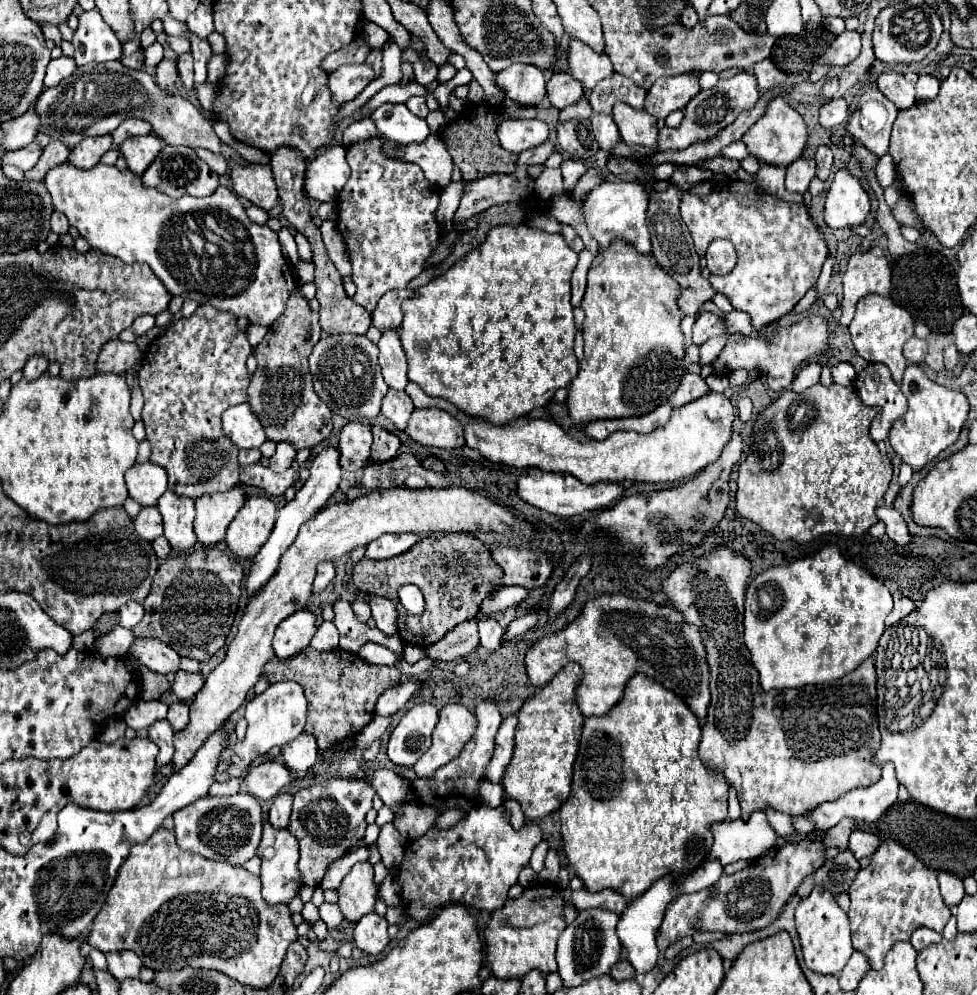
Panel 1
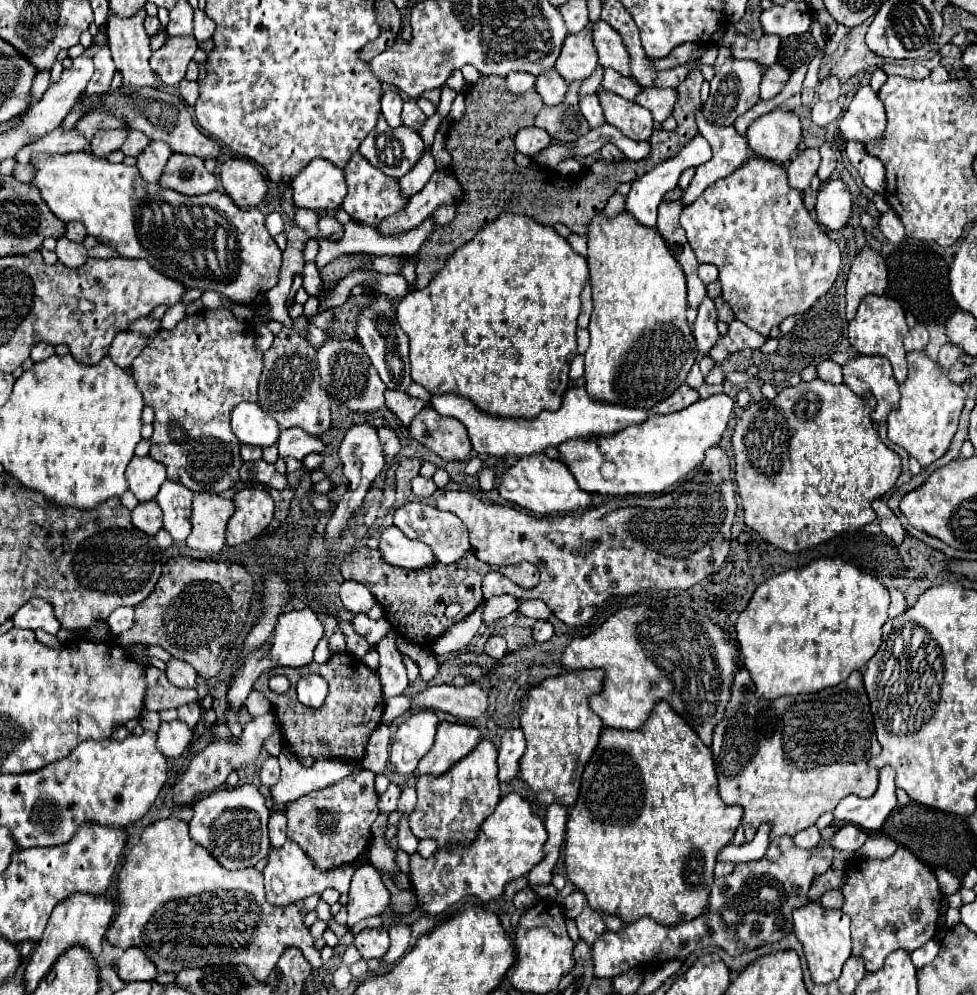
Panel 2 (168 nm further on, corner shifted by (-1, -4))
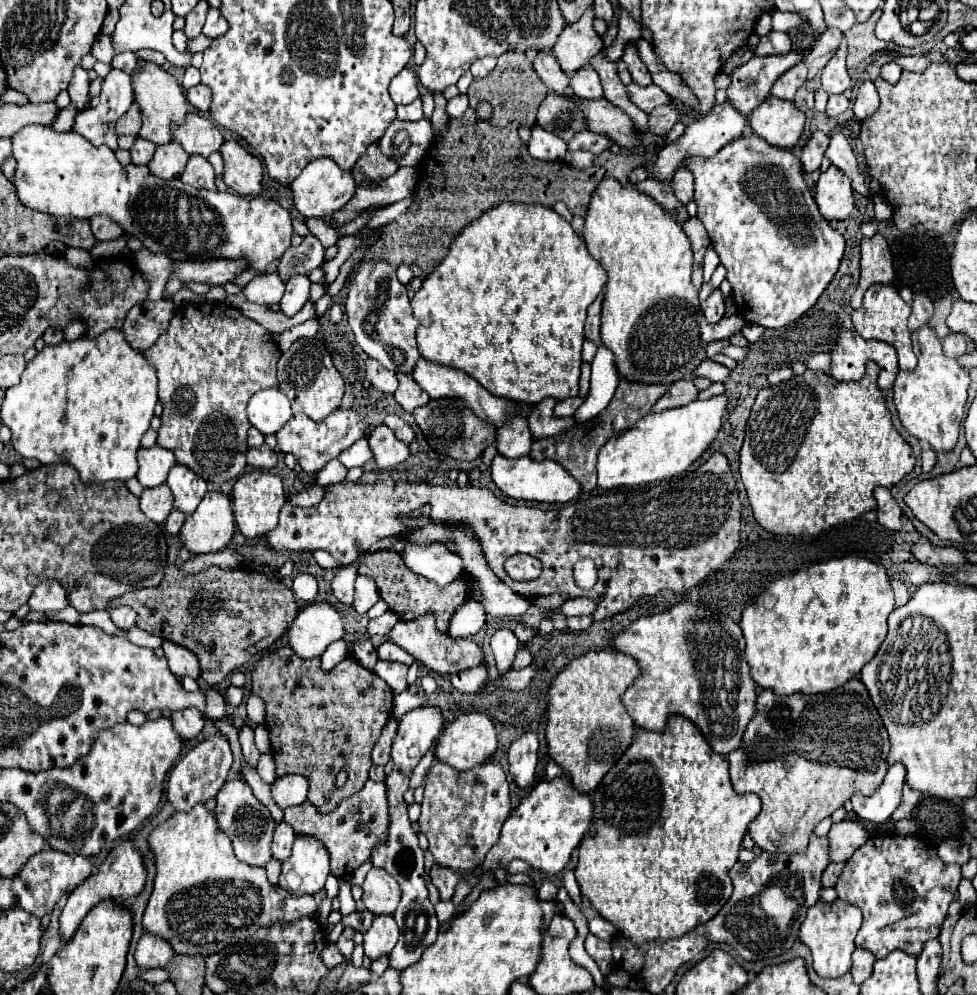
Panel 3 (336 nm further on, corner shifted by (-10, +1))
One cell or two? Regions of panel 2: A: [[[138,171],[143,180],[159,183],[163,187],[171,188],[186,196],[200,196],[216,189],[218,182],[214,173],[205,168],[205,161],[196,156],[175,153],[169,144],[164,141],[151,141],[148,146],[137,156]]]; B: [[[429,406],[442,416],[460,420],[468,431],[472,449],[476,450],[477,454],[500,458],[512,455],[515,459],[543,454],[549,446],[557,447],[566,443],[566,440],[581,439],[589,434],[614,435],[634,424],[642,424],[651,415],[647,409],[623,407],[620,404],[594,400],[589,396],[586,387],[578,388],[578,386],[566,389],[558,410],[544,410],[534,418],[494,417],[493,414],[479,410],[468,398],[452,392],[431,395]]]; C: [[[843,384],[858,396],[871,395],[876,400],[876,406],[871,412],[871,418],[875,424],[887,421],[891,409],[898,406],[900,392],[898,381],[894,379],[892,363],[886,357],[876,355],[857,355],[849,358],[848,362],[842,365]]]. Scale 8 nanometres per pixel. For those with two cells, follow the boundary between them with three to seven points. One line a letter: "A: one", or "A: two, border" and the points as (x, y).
A: two, border (174, 152), (166, 160), (164, 170), (158, 180), (159, 182)
B: one
C: one

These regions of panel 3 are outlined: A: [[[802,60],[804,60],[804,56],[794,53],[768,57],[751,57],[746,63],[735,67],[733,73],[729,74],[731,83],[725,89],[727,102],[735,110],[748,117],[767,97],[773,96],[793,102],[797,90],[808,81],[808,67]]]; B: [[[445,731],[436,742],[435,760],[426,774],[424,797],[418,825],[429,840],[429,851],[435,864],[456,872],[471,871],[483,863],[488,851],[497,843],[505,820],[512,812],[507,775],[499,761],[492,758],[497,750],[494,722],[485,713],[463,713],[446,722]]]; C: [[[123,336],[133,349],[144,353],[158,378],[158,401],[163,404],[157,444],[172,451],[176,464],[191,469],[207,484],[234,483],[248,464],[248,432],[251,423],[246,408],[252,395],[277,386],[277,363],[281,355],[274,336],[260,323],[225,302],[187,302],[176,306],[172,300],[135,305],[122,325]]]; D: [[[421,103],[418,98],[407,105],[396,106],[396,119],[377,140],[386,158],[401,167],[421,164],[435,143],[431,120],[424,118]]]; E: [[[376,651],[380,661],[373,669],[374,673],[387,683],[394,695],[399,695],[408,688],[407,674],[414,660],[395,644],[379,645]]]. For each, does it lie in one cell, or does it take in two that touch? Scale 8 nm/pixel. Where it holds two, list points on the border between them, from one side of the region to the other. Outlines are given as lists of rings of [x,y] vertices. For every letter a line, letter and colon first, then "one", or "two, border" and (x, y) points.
A: two, border (802, 61), (791, 66), (770, 86), (770, 95)
B: two, border (491, 758), (489, 757), (466, 770), (456, 770), (446, 763), (436, 762)
C: two, border (177, 307), (164, 331), (144, 354)
D: two, border (396, 118), (409, 121), (423, 118)
E: two, border (380, 661), (404, 662), (408, 666)

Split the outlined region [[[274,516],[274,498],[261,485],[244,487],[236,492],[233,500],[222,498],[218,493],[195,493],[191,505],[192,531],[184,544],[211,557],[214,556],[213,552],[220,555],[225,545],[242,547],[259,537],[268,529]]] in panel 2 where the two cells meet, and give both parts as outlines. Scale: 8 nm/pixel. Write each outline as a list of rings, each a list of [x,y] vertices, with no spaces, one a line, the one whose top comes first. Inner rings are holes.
[[[261,485],[244,487],[233,499],[234,514],[226,526],[226,541],[230,547],[242,547],[259,537],[275,516],[275,502],[267,488]]]
[[[195,493],[191,505],[192,531],[184,544],[211,557],[213,552],[220,555],[227,545],[226,526],[234,509],[233,500],[218,493]]]

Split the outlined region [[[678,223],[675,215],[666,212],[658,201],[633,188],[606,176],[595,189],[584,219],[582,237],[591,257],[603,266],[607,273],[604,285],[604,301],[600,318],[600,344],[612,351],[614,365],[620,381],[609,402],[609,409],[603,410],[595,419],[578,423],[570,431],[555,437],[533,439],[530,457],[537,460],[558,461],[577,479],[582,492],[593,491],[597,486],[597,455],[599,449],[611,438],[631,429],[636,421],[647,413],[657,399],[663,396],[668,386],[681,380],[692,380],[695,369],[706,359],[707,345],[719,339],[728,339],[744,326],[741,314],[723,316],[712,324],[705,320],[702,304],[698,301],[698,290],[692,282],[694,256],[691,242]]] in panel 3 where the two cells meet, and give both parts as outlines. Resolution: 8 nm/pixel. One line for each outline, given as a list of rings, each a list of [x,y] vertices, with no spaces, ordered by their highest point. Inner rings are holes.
[[[608,176],[595,189],[587,208],[582,237],[591,257],[607,273],[600,318],[600,344],[612,351],[618,377],[627,382],[671,386],[681,380],[692,380],[695,369],[706,359],[707,345],[730,338],[746,323],[741,314],[723,316],[715,324],[705,320],[698,290],[692,282],[692,245],[683,231],[675,215],[666,212],[658,201],[639,192],[632,184],[622,184]]]
[[[620,379],[617,390],[609,402],[609,409],[603,410],[595,419],[586,423],[578,423],[570,431],[565,431],[563,435],[555,437],[543,437],[543,439],[533,439],[530,457],[537,460],[551,459],[558,461],[577,479],[582,487],[582,492],[593,491],[597,486],[597,455],[599,449],[611,438],[623,433],[626,429],[631,429],[636,421],[647,413],[650,413],[652,406],[657,399],[663,396],[668,386],[653,386],[642,384],[641,382],[627,382]]]

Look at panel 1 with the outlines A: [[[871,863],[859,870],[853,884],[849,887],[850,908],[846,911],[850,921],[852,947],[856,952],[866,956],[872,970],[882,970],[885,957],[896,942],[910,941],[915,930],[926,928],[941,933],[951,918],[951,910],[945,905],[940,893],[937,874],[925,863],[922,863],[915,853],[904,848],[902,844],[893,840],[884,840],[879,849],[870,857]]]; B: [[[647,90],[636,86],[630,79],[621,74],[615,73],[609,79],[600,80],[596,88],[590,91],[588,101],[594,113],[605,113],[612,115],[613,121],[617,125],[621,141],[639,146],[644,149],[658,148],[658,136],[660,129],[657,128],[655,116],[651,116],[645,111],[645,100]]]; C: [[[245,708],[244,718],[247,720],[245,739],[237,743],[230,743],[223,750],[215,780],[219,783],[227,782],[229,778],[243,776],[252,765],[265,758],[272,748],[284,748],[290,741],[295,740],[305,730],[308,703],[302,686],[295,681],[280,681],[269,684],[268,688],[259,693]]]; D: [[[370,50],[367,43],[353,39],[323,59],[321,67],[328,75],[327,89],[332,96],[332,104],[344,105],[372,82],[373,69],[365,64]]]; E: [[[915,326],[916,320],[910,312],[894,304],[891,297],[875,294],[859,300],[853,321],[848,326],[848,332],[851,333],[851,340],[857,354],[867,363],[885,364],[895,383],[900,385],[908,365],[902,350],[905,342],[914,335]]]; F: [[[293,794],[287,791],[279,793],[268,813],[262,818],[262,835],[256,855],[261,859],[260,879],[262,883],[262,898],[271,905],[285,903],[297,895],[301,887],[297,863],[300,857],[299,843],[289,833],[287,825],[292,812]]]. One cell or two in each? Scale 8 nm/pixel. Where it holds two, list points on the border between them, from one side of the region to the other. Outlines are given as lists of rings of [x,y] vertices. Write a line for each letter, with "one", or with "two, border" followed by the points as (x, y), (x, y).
A: one
B: two, border (644, 111), (618, 101), (612, 107), (612, 114)
C: one
D: two, border (364, 63), (344, 64), (328, 75)
E: one
F: two, border (265, 815), (273, 826), (286, 827)

